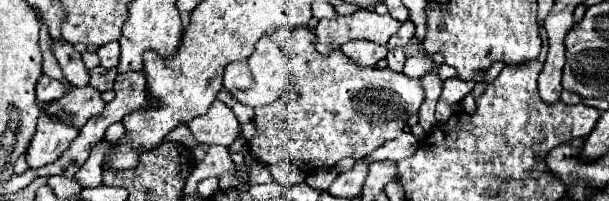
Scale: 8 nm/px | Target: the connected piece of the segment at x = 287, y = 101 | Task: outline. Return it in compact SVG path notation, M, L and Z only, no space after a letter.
M307 26L277 30L273 38L287 52L293 69L279 98L273 104L255 108L253 124L257 132L247 146L265 164L287 160L303 172L313 172L317 166L335 166L341 158L365 158L387 140L397 138L407 118L417 114L425 100L421 82L403 72L391 72L389 68L359 72L341 50L321 56L313 48L315 32Z

